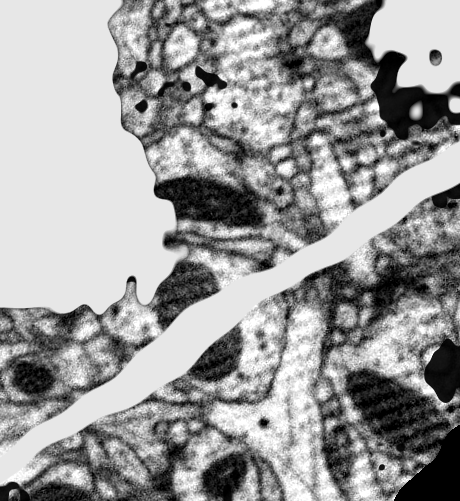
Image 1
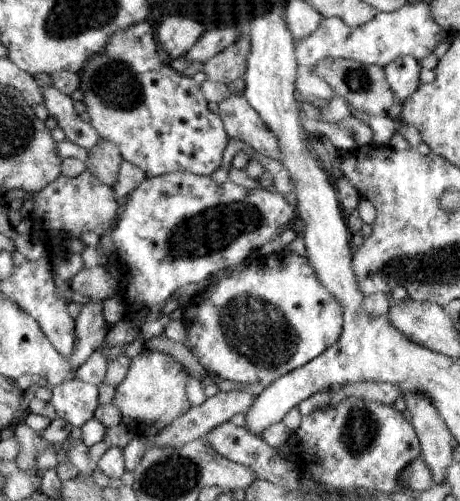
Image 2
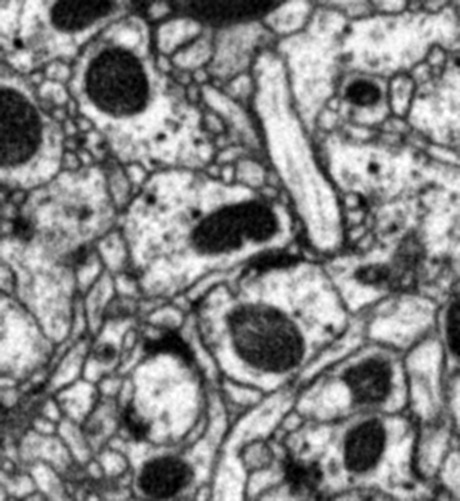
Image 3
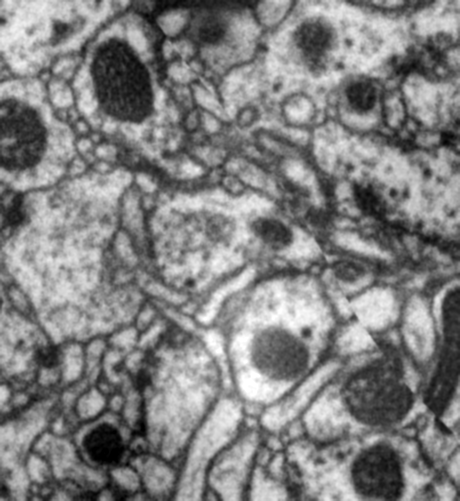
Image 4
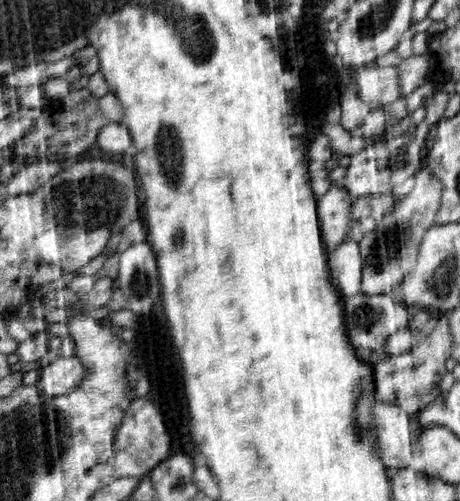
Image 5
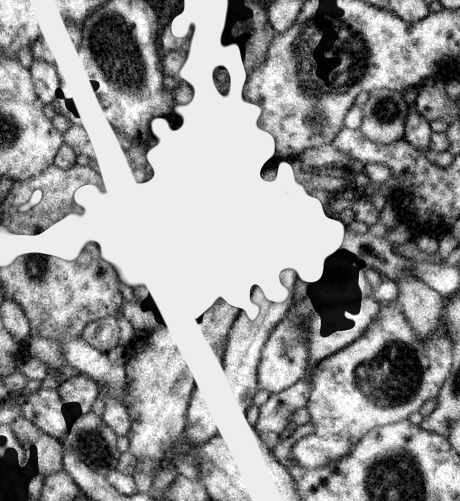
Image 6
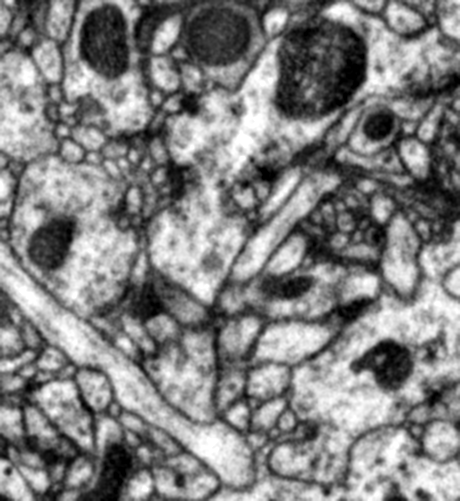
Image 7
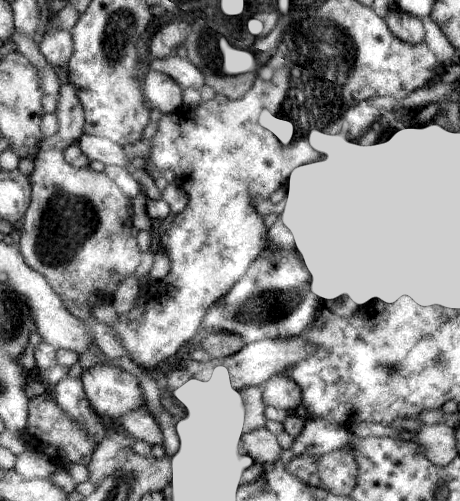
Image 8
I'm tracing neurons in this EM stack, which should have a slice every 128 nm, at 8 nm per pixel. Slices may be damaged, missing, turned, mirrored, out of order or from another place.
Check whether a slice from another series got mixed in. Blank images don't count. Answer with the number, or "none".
5

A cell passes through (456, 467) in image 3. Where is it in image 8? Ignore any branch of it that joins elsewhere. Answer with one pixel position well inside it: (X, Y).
(439, 441)

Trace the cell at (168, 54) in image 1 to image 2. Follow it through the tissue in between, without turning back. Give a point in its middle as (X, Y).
(62, 108)

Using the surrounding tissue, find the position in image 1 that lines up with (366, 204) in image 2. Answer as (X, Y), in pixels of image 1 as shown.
(370, 311)

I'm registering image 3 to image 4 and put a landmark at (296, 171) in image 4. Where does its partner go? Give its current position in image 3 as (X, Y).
(302, 179)

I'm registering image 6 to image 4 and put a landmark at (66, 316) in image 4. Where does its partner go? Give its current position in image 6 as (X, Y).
(48, 314)

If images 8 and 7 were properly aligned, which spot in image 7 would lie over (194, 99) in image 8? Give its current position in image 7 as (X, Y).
(185, 93)

